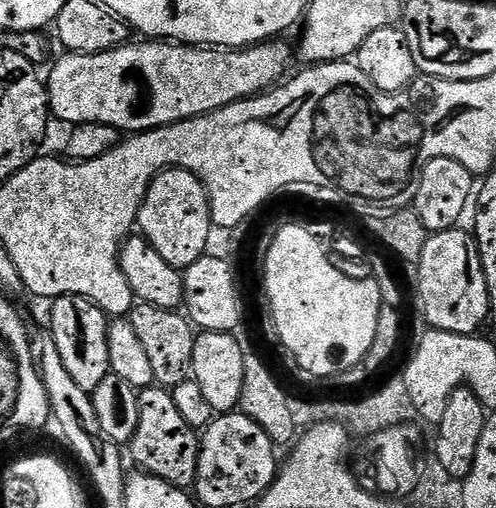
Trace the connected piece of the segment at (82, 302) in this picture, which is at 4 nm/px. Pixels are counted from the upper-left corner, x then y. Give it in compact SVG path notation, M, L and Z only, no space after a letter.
M62 295L53 300L50 307L50 334L56 341L56 349L60 349L60 361L68 368L68 373L80 385L80 389L93 393L96 385L111 374L108 361L108 329L110 323L98 306L79 295Z

